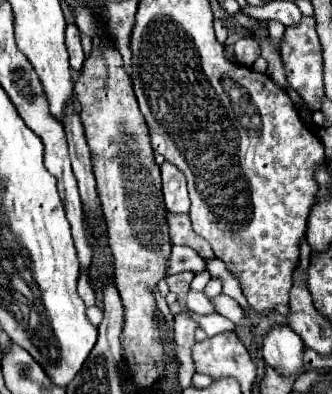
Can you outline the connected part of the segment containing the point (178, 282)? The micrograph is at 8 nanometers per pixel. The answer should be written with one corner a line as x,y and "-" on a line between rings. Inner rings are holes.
182,272
182,274
176,274
176,276
168,276
168,286
170,286
170,292
174,292
178,296
178,302
184,304
184,296
188,294
190,290
190,282
194,278
194,272

